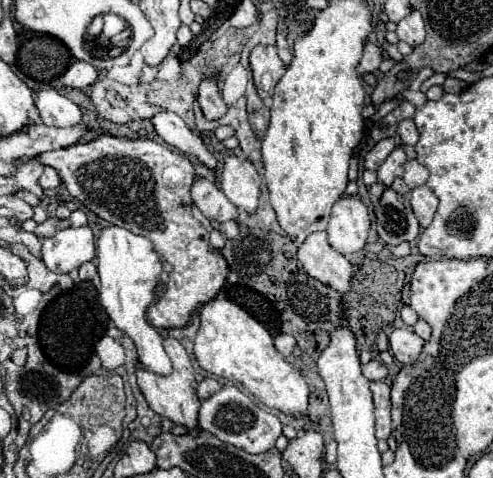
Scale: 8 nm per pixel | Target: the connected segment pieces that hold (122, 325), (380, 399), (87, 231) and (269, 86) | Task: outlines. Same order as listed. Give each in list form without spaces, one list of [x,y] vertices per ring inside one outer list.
[[[109,226],[103,228],[97,240],[97,272],[101,276],[101,292],[99,300],[107,310],[109,318],[115,322],[119,330],[123,330],[137,346],[137,354],[141,364],[155,374],[169,374],[171,360],[163,350],[161,334],[149,324],[145,312],[155,298],[157,276],[161,274],[159,254],[153,250],[151,242],[143,236],[135,236],[125,228]]]
[[[371,382],[373,404],[375,404],[375,418],[377,418],[377,438],[389,438],[391,434],[391,398],[389,398],[389,384],[385,382]]]
[[[69,226],[41,240],[41,258],[51,272],[71,272],[93,260],[95,236],[91,226]]]
[[[255,46],[251,50],[251,70],[257,92],[261,98],[269,98],[275,90],[275,84],[283,78],[285,64],[277,56],[275,46]]]

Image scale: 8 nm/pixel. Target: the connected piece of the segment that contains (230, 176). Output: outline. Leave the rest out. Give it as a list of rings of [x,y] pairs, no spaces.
[[[237,156],[225,158],[219,186],[235,206],[247,212],[255,212],[259,200],[259,184],[261,176],[249,160],[241,160]]]

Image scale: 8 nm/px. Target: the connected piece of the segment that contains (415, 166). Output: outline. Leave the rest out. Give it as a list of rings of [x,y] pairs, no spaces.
[[[407,160],[405,164],[405,174],[403,174],[403,180],[409,188],[417,188],[417,186],[423,186],[429,178],[429,170],[419,164],[417,160]]]

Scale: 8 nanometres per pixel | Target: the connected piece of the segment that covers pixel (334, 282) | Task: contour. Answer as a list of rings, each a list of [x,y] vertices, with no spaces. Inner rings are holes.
[[[313,232],[301,244],[297,258],[311,278],[331,286],[341,296],[351,292],[351,282],[359,268],[329,246],[325,232]]]

